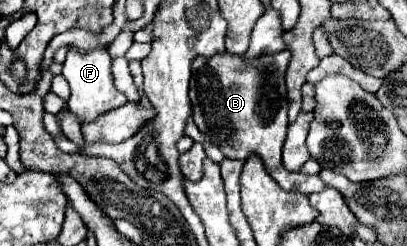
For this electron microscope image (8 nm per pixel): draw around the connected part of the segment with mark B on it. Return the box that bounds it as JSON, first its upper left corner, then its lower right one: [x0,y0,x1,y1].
[190,51,292,169]

